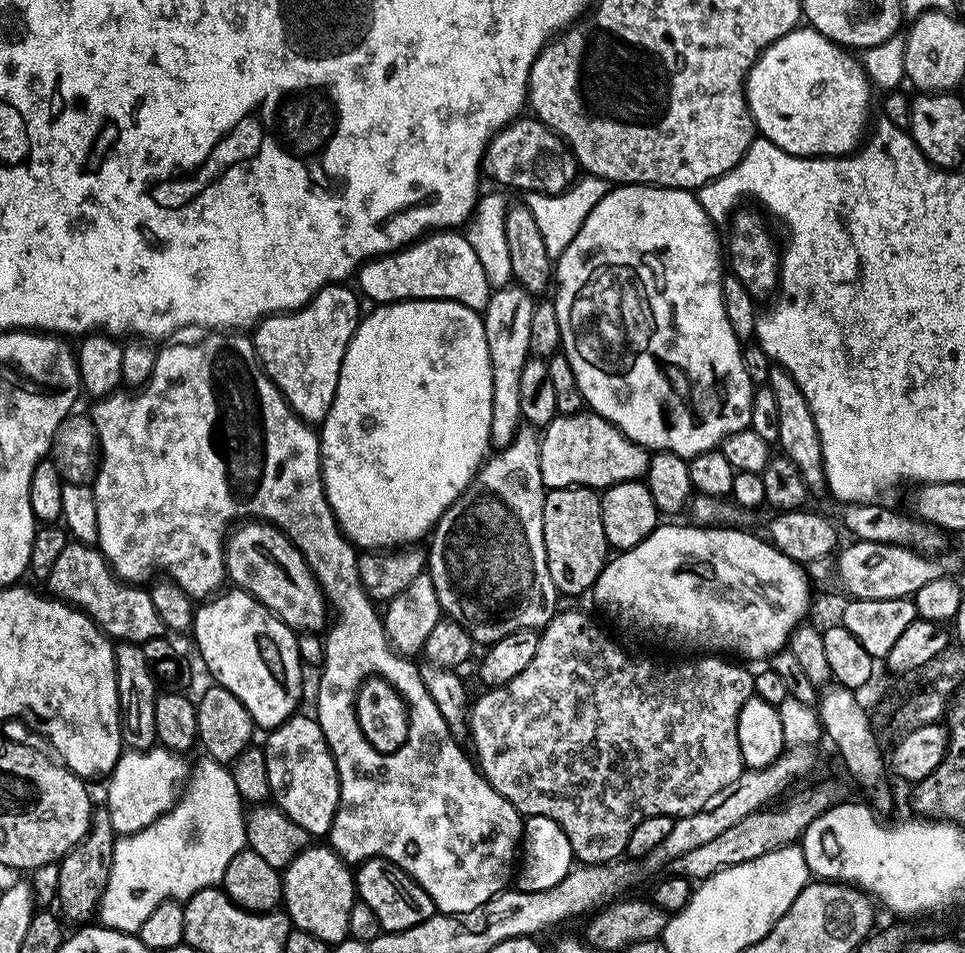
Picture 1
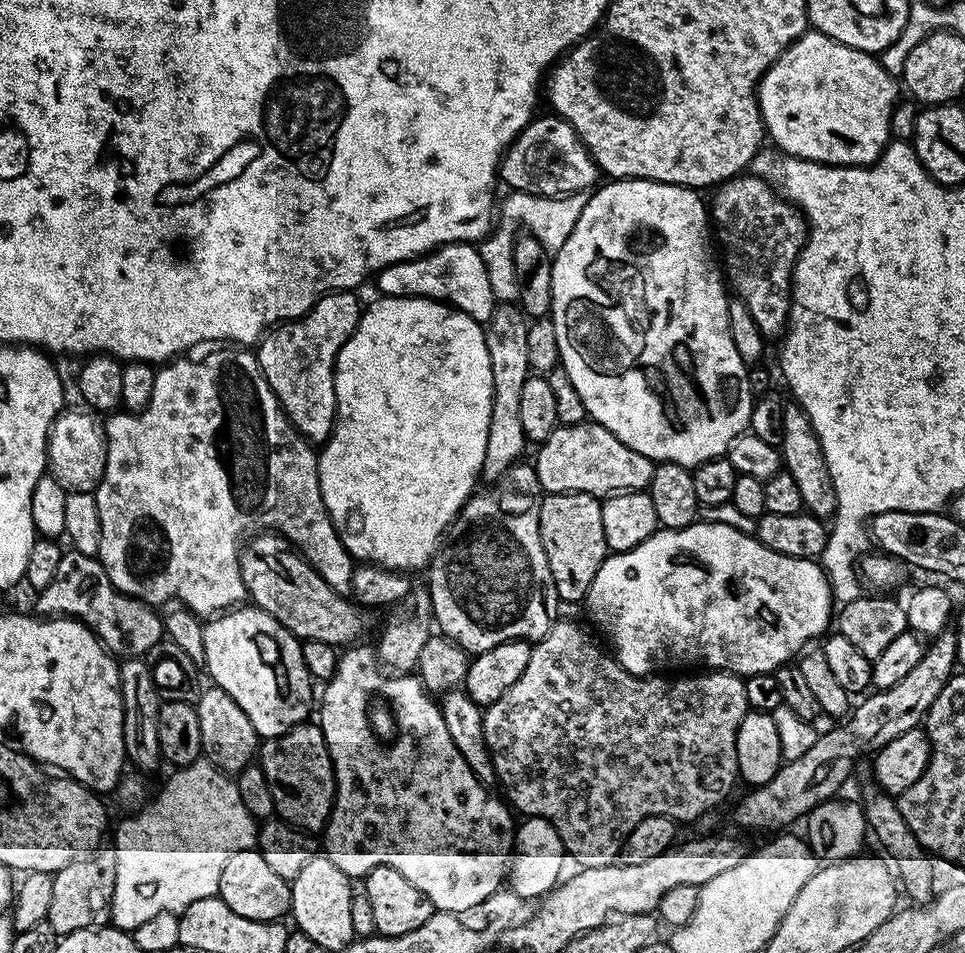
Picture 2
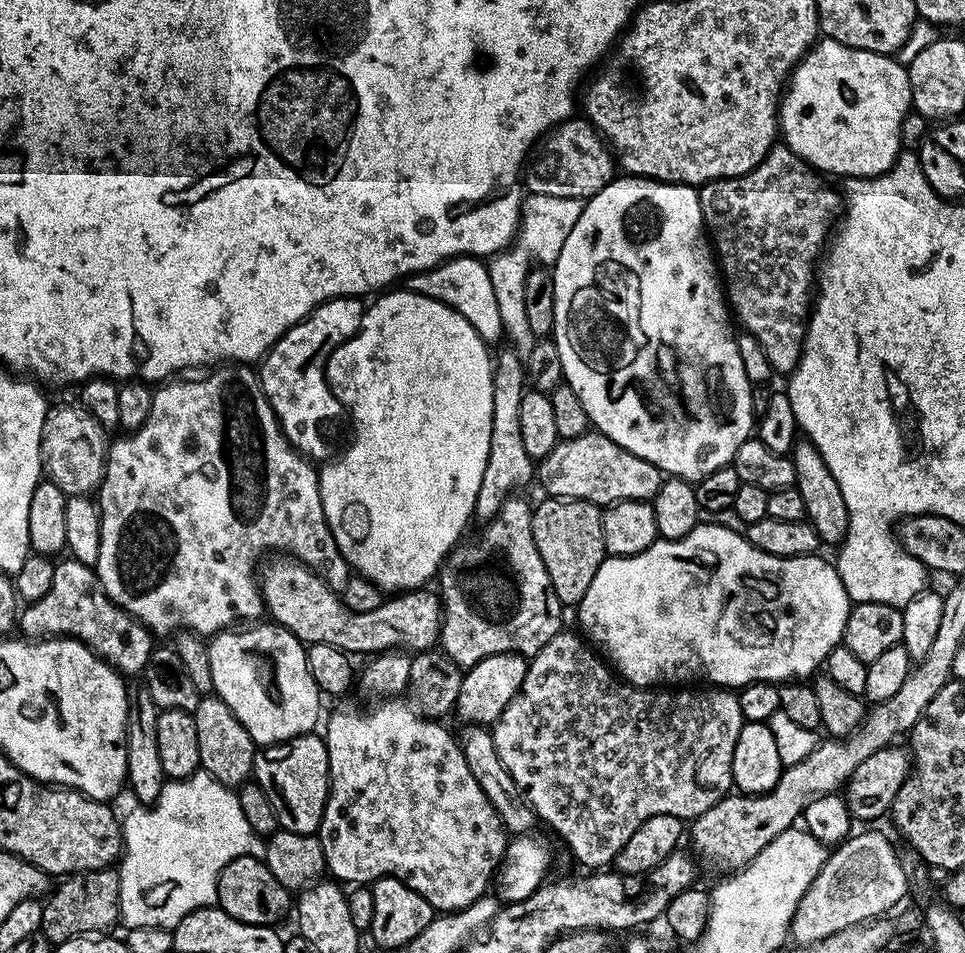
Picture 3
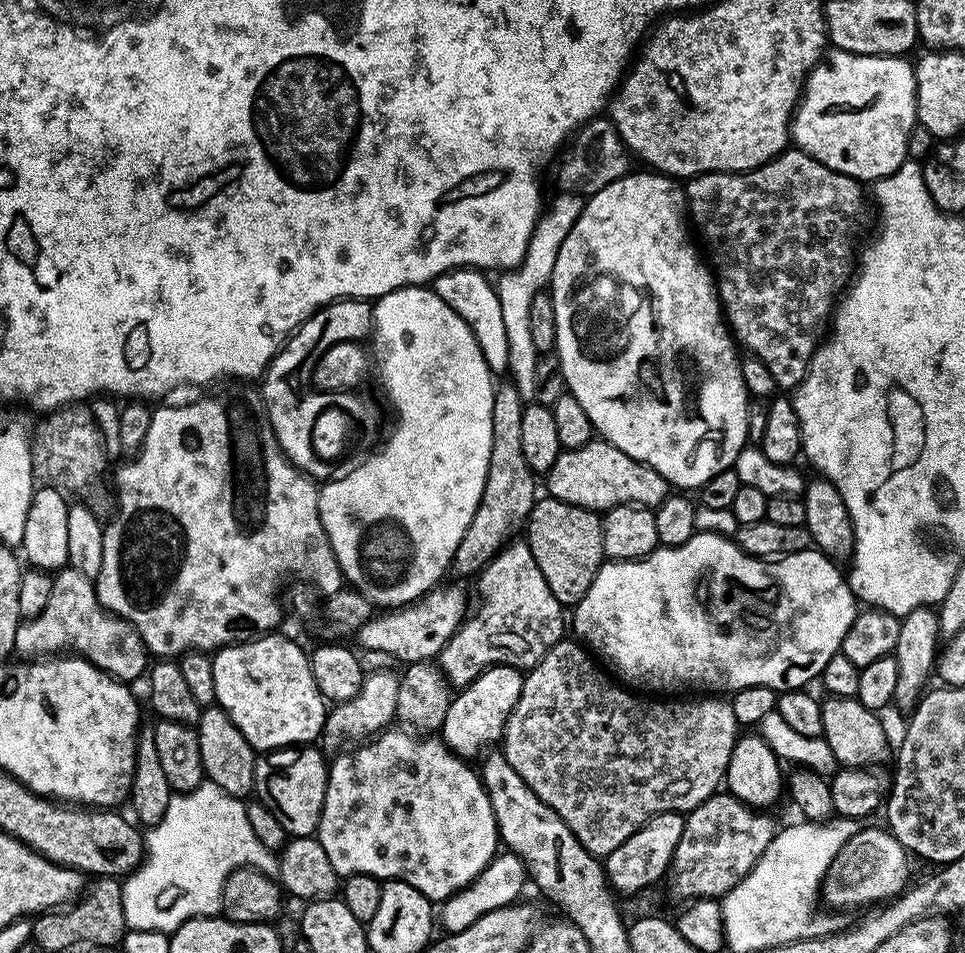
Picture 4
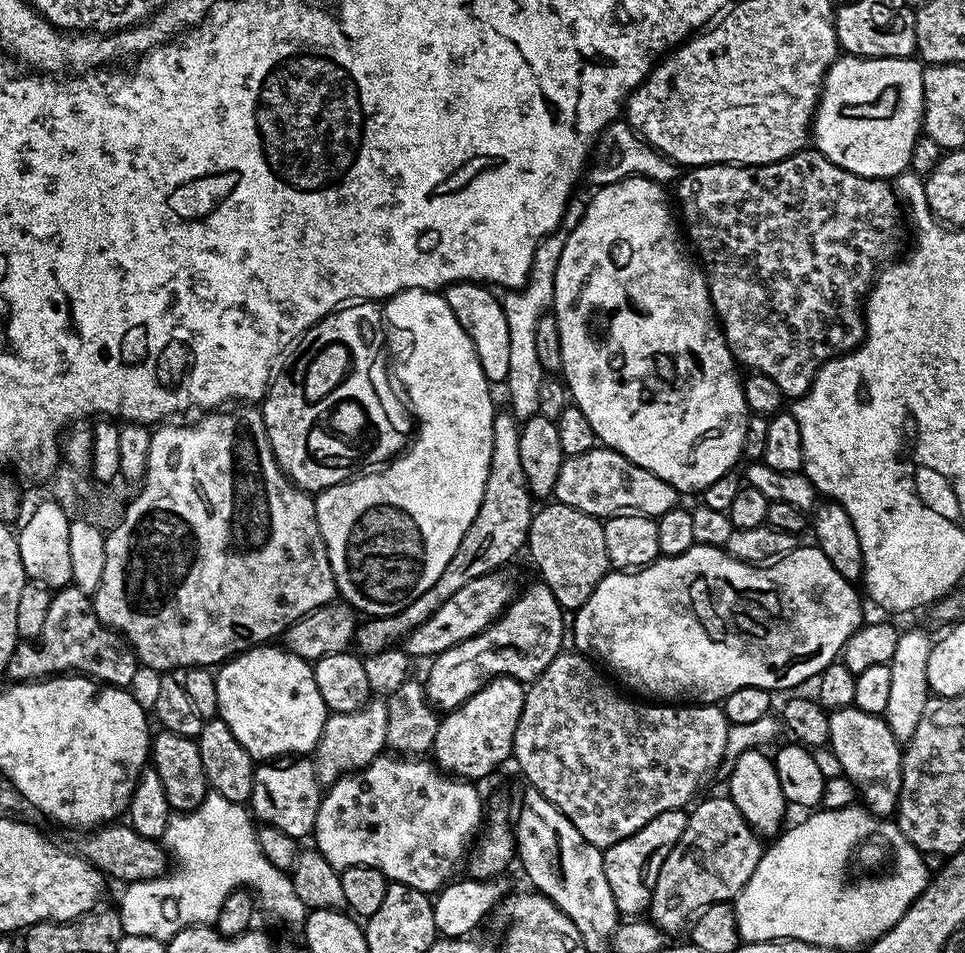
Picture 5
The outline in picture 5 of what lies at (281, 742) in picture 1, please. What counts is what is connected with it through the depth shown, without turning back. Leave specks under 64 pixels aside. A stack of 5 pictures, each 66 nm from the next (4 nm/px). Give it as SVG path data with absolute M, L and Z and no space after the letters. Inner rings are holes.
M292 758L287 762L264 762L254 774L250 812L257 821L273 824L278 830L286 830L286 834L303 838L316 827L321 795L322 785L318 782L311 759Z

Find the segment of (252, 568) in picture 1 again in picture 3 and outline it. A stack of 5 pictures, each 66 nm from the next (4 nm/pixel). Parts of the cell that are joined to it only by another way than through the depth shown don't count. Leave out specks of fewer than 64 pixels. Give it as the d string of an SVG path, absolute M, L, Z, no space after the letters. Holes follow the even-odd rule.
M268 554L259 561L258 583L260 594L264 598L264 607L267 615L281 628L290 630L300 643L307 646L310 644L329 644L338 646L338 650L349 654L356 652L370 652L379 654L391 652L397 646L409 653L426 652L437 647L440 638L440 625L442 623L442 605L440 597L435 591L413 590L385 598L374 610L359 612L350 610L343 602L341 593L333 590L322 577L317 576L311 568L300 563L299 560L287 554Z

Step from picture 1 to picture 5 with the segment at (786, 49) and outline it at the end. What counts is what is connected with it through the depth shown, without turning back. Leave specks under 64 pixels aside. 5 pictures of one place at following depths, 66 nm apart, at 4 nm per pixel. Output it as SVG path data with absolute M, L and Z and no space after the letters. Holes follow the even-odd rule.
M844 54L828 67L824 88L820 91L820 102L816 105L810 136L814 141L815 151L830 162L834 162L834 166L850 170L850 174L875 180L895 178L908 168L910 154L922 135L923 118L924 68L919 59L869 60Z

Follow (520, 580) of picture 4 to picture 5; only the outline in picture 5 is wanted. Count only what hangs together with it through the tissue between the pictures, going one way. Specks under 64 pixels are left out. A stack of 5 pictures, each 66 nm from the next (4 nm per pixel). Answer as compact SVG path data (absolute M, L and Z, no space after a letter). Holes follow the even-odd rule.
M535 583L525 592L523 589L505 612L492 621L490 627L474 638L455 644L429 663L432 665L428 668L428 680L423 681L423 686L433 708L444 714L453 712L471 696L478 694L478 690L482 690L482 686L490 683L495 676L531 682L540 677L550 662L554 662L556 655L564 648L564 609L545 584Z

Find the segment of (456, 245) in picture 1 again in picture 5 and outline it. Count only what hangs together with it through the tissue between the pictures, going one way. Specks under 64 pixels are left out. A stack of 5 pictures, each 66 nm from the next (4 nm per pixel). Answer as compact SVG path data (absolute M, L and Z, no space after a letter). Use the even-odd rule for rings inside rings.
M471 280L449 284L442 292L450 310L454 310L454 318L458 318L458 326L462 326L470 342L474 342L478 363L482 365L488 381L504 382L510 374L510 325L506 323L506 310L501 297L495 294L491 287Z

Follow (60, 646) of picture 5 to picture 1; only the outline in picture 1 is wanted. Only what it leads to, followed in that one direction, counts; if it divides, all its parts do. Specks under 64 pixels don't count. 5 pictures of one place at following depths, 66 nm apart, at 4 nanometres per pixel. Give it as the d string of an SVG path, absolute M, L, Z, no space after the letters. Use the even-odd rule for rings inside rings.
M69 542L66 550L62 550L61 556L54 561L54 570L50 570L46 588L55 599L85 612L113 642L143 646L148 640L159 640L165 635L162 618L158 618L158 610L154 610L151 591L120 579L99 547Z

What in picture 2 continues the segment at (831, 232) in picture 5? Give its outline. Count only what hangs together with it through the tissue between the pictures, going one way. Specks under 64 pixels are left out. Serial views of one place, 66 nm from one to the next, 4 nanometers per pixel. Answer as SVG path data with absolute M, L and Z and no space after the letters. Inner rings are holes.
M741 174L725 180L711 193L710 224L714 229L714 240L724 251L722 272L727 283L734 291L735 299L746 302L758 330L765 338L779 337L788 326L788 311L792 309L792 271L796 268L796 259L800 250L808 241L808 225L801 213L769 181L761 176Z

